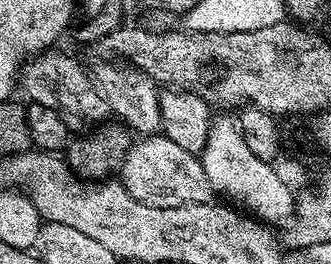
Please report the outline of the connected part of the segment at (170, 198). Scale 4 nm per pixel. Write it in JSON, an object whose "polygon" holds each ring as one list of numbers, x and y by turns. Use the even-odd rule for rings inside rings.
{"polygon":[[163,134,147,135,138,141,127,150,120,165,120,183,132,198,161,208,209,204,215,199,215,190,208,182,208,174,204,174,204,166,197,155,176,146]]}

